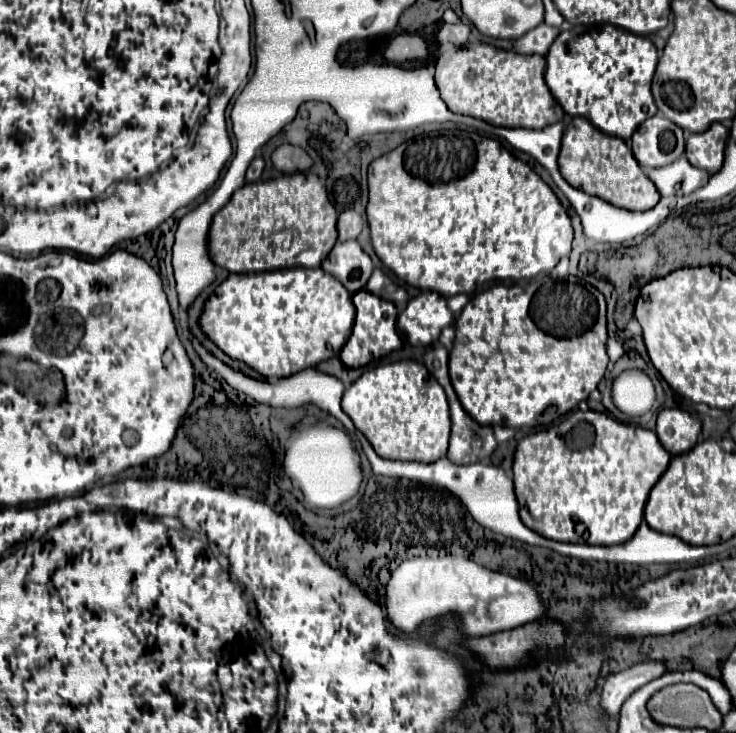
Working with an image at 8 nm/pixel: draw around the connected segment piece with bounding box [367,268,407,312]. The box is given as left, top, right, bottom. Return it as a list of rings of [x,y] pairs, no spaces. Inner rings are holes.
[[[375,268],[369,282],[367,282],[367,290],[383,300],[389,300],[397,306],[397,310],[401,312],[403,306],[407,306],[407,292],[403,286],[395,284],[383,270]]]

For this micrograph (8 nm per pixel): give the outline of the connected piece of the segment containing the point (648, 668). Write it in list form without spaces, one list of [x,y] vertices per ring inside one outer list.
[[[645,660],[635,666],[629,666],[613,676],[607,678],[603,686],[603,710],[607,710],[609,716],[617,716],[623,702],[641,686],[647,682],[663,676],[667,672],[665,660]]]

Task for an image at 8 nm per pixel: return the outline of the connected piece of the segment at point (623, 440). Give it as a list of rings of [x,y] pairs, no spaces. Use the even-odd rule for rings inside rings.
[[[593,410],[579,412],[579,416],[581,418],[571,424],[571,430],[581,420],[591,422],[595,428],[595,442],[591,448],[585,450],[569,448],[571,430],[569,432],[565,430],[565,434],[559,436],[559,432],[553,428],[535,432],[517,444],[515,462],[513,462],[513,482],[521,506],[519,508],[521,520],[537,534],[559,542],[585,542],[601,546],[623,544],[635,534],[635,530],[643,522],[643,508],[647,496],[655,486],[655,482],[659,480],[659,476],[667,470],[671,456],[663,448],[653,430],[645,430],[641,426],[629,426]]]

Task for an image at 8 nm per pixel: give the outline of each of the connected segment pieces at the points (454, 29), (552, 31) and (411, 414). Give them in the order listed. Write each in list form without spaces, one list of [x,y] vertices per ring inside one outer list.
[[[457,22],[457,24],[443,24],[441,30],[437,32],[437,42],[451,42],[455,46],[463,46],[469,40],[471,28],[465,22]]]
[[[541,22],[535,30],[529,30],[523,38],[515,40],[515,52],[545,56],[551,42],[555,42],[557,36],[559,36],[559,28],[551,28],[545,22]]]
[[[399,360],[367,370],[345,390],[343,410],[383,458],[435,462],[447,454],[449,402],[439,382],[417,360]]]

